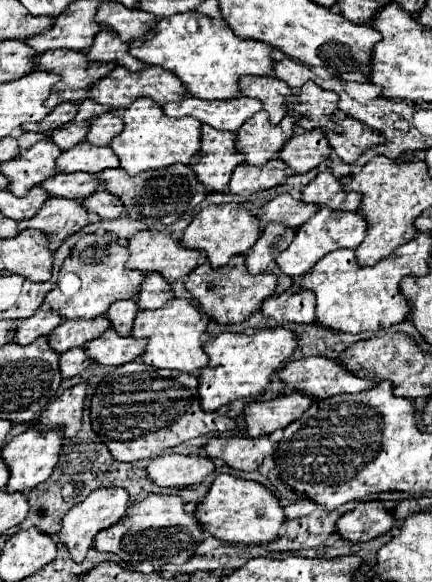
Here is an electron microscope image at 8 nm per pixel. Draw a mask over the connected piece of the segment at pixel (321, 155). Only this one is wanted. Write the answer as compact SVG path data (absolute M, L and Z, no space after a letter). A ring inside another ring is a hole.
M301 130L285 142L281 152L277 152L277 158L297 174L305 174L323 164L329 154L331 150L321 130Z

